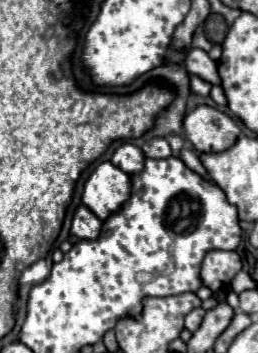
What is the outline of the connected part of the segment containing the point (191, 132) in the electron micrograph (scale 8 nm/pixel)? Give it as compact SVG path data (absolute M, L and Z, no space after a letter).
M199 105L189 111L183 119L183 129L185 137L199 153L225 151L241 133L229 115L209 105Z

